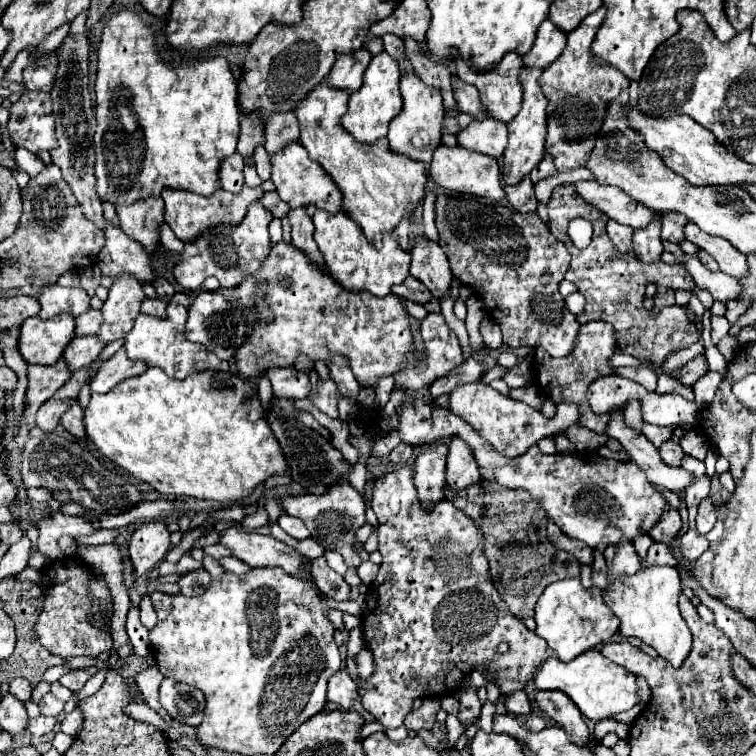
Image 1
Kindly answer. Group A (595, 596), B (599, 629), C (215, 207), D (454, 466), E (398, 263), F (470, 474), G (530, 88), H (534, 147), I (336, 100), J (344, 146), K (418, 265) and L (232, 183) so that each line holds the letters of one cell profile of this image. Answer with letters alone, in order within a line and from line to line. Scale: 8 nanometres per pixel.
A B
C
D F
E
G H
I J
K
L

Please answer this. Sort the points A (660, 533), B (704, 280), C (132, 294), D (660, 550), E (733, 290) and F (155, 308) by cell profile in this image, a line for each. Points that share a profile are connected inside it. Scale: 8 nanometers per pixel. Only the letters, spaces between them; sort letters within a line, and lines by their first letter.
A
B E
C
D
F

